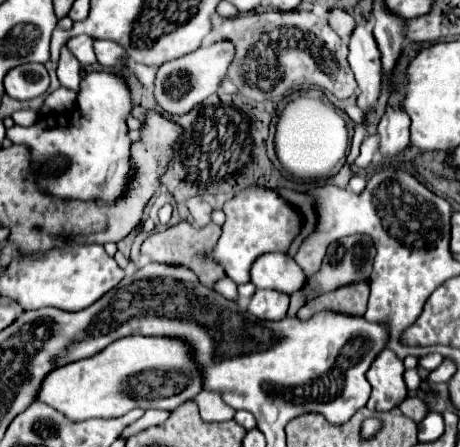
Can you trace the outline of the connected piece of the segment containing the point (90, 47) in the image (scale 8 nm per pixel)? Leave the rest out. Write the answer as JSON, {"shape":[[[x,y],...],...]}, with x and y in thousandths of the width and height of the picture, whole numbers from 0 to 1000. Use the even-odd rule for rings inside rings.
{"shape":[[[187,76],[161,81],[161,85],[148,89],[148,107],[157,112],[161,125],[170,125],[174,143],[191,148],[191,143],[204,143],[204,139],[209,139],[209,121],[204,121],[204,85],[200,85],[200,81],[187,81]]]}

